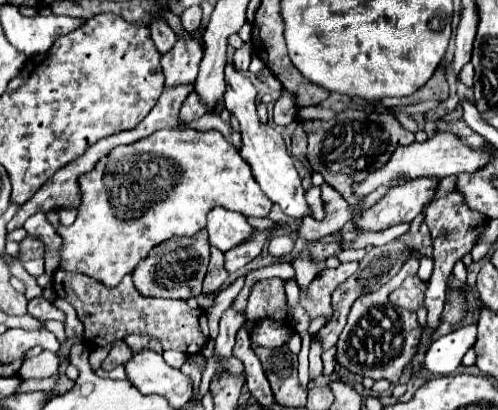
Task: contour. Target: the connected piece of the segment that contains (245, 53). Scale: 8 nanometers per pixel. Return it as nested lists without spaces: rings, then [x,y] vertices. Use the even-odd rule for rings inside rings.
[[[243,43],[241,49],[235,51],[235,57],[233,57],[233,65],[237,71],[245,73],[247,67],[249,67],[249,61],[251,61],[251,55],[253,55],[253,47],[251,43]]]

